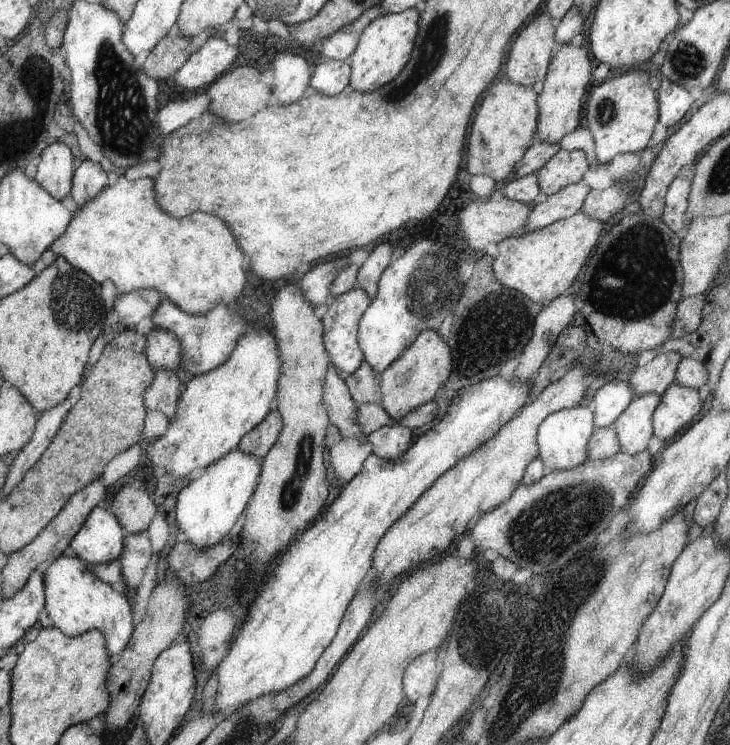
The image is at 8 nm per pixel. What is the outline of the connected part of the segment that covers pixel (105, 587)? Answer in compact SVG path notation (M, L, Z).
M66 552L43 567L45 608L53 626L66 636L77 637L85 632L102 631L107 640L109 655L118 659L130 642L132 628L132 606L126 596L118 594L111 584L103 581L91 571L82 557Z

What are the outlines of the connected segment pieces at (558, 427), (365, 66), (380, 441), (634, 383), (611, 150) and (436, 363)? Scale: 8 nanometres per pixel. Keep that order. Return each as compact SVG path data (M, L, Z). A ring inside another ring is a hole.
M580 405L556 411L546 418L541 426L538 427L536 436L537 445L540 449L537 456L540 459L534 459L526 467L524 478L521 480L520 485L534 484L551 470L570 470L588 459L589 440L597 429L594 422L592 422L595 418L596 414L592 414L588 407Z
M412 7L399 13L384 13L368 24L360 35L356 50L349 56L350 64L353 64L352 89L372 92L400 74L412 54L418 20L418 10Z
M396 423L372 431L367 440L372 445L374 455L382 460L395 461L411 447L412 430Z
M668 351L654 357L646 365L636 367L628 381L635 396L646 393L664 394L675 382L677 366L682 357L676 351Z
M646 71L626 72L609 80L596 83L586 103L586 126L595 140L593 157L608 163L616 154L644 150L653 138L658 122L658 101L654 90L648 86Z
M434 329L422 331L418 338L394 361L380 373L379 394L382 408L396 420L400 420L416 407L429 403L436 396L436 390L448 380L452 370L450 348Z

